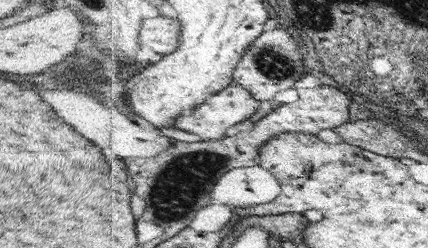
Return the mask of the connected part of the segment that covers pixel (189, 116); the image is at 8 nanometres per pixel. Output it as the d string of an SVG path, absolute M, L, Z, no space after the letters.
M234 81L227 89L210 97L195 110L181 114L177 120L177 128L199 135L202 141L222 140L227 138L231 127L247 121L259 111L259 107L261 107L261 101L255 99L255 95L247 87Z

